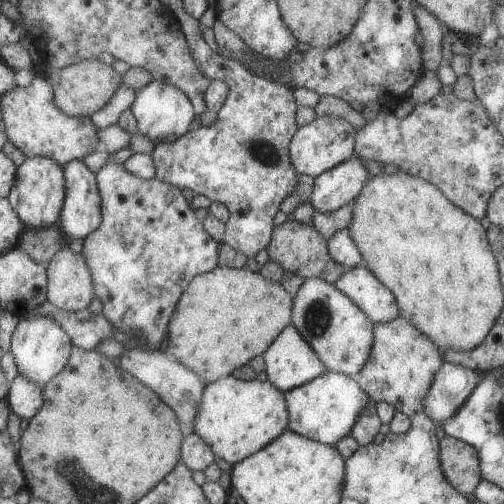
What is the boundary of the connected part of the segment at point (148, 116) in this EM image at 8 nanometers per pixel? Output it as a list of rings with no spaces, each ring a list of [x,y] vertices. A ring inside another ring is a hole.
[[[156,79],[136,91],[136,100],[130,109],[137,120],[137,133],[146,136],[154,144],[172,136],[176,139],[184,136],[193,129],[197,119],[193,104],[184,92],[174,85],[159,83]]]

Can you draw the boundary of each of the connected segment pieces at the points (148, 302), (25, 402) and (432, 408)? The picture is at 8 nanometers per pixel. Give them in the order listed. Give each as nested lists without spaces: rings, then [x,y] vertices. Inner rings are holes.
[[[110,162],[98,172],[102,224],[84,239],[83,257],[90,269],[94,294],[103,304],[103,315],[120,332],[129,334],[130,344],[160,350],[167,336],[176,305],[195,276],[219,266],[220,243],[206,232],[203,224],[182,195],[182,189],[156,178],[141,179],[128,172],[123,163]]]
[[[20,374],[9,388],[6,401],[11,412],[29,421],[44,404],[43,388]]]
[[[444,362],[424,399],[428,416],[438,425],[450,418],[466,402],[480,379],[481,374],[472,369]]]

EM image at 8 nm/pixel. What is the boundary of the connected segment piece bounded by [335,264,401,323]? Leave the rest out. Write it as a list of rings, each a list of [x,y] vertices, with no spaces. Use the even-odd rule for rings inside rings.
[[[362,264],[349,269],[336,282],[374,323],[388,323],[401,316],[394,294]]]

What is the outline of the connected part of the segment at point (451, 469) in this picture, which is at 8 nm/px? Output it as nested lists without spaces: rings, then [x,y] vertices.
[[[445,436],[439,443],[439,459],[446,480],[462,494],[474,492],[483,479],[478,451],[454,437]]]

